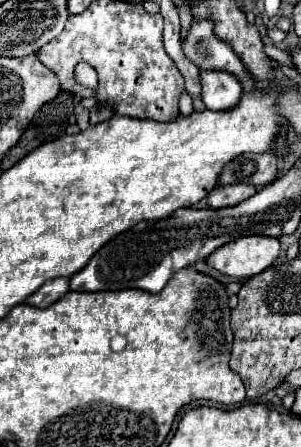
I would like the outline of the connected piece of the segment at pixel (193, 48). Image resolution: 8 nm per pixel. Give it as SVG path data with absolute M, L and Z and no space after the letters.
M194 21L188 39L182 43L186 57L200 69L222 69L234 73L244 91L254 91L256 83L248 77L248 71L232 47L214 37L212 21Z

